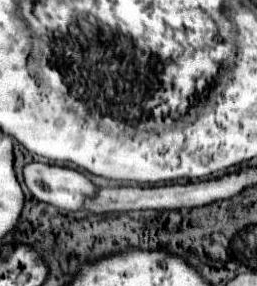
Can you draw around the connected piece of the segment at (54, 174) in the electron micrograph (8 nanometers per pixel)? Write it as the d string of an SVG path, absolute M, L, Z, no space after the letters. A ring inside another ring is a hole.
M43 162L25 164L23 180L35 200L61 210L79 210L81 202L93 198L99 190L83 172Z

